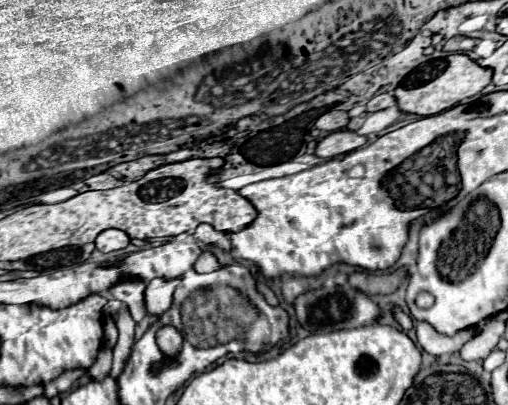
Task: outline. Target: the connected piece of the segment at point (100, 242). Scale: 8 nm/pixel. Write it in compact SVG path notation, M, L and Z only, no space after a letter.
M111 228L111 230L105 230L105 232L101 232L101 234L97 236L95 246L97 246L99 252L109 254L109 252L117 252L117 250L127 248L129 242L131 242L131 240L129 240L129 236L127 236L125 232Z

